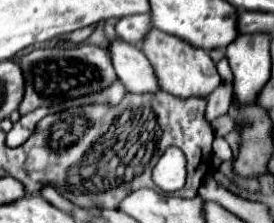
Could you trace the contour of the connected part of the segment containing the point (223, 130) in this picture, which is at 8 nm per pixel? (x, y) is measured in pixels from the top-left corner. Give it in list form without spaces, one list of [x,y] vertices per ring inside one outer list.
[[[222,115],[222,117],[218,117],[218,119],[212,121],[212,129],[214,129],[214,133],[220,135],[220,137],[224,137],[226,133],[230,133],[232,127],[234,127],[234,121],[232,121],[228,115]]]

